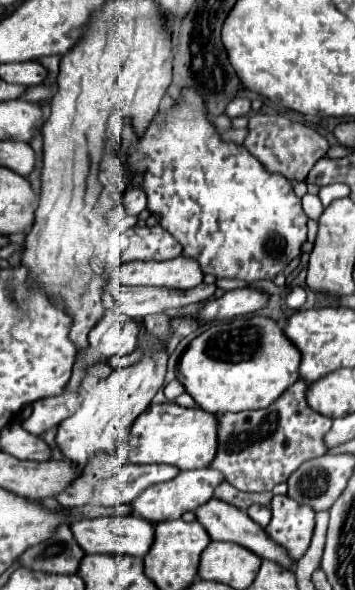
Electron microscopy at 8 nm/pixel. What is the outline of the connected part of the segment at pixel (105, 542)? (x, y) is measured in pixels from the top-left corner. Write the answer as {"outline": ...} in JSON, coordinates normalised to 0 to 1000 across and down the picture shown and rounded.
{"outline":[[[380,873],[228,880],[228,883],[211,883],[200,897],[206,897],[206,910],[223,917],[239,937],[335,937],[335,941],[369,941],[369,944],[403,944],[420,934],[437,907],[431,890],[420,890],[420,883],[397,883],[397,876],[380,876]]]}

